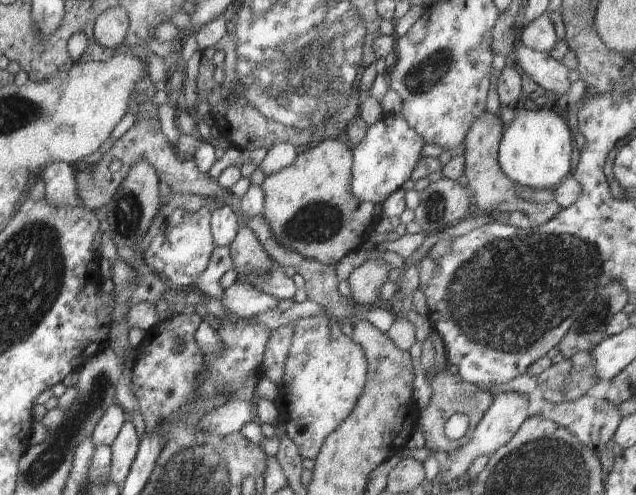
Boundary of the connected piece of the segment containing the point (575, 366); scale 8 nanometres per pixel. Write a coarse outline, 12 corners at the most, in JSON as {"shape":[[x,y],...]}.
{"shape":[[589,351],[544,370],[545,401],[580,399],[597,383]]}

